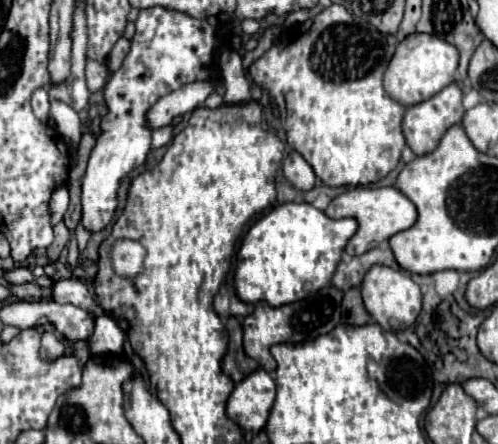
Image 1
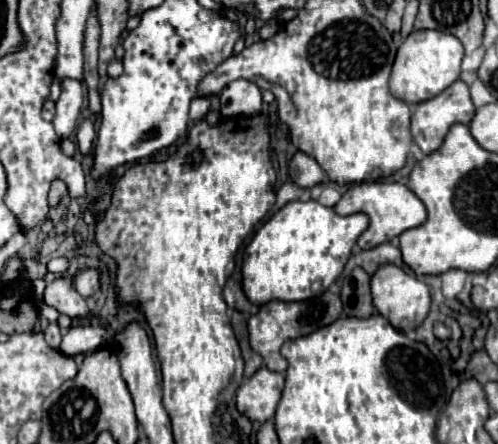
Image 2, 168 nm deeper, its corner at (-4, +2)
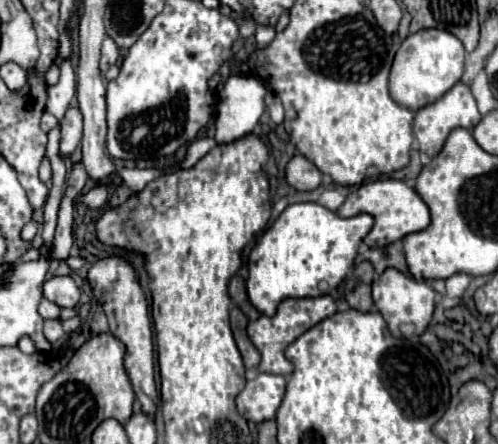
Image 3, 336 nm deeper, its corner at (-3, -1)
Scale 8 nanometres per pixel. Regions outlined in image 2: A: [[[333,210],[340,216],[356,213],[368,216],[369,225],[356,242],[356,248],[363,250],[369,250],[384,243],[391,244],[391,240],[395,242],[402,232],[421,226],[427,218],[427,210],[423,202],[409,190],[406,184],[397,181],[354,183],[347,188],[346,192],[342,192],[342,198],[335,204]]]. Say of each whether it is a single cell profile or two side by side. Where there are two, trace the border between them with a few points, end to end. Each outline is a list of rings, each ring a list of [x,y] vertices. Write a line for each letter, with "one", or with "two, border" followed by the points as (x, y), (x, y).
A: one

